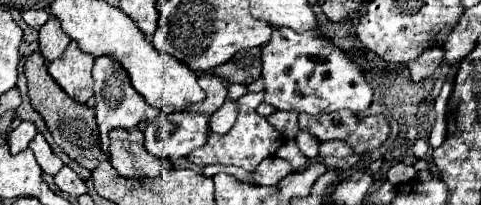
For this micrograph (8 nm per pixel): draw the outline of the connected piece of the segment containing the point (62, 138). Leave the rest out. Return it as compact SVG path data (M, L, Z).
M34 52L24 66L26 78L28 78L28 96L32 106L40 112L40 116L46 120L48 130L54 138L54 142L72 158L76 160L82 168L94 172L94 168L108 160L108 154L102 152L100 148L100 132L98 132L98 124L94 118L94 110L88 108L86 104L80 104L76 100L72 100L58 84L56 80L52 80L52 76L46 70L46 58L40 52Z

